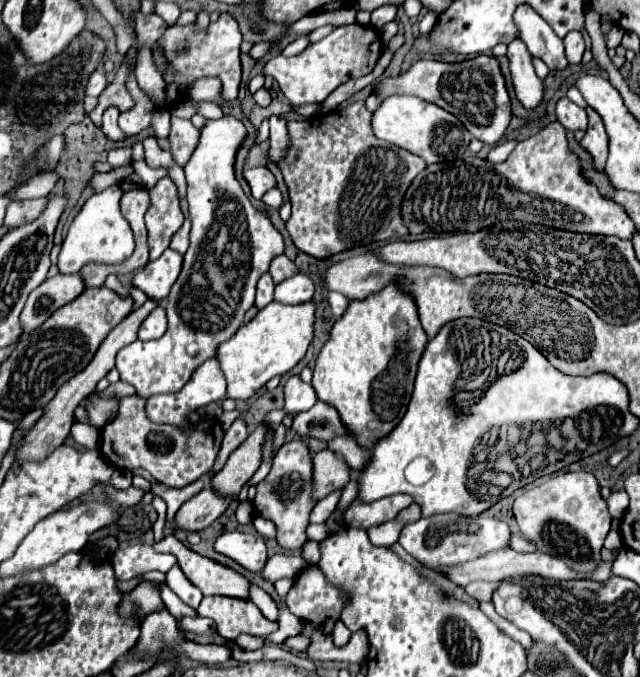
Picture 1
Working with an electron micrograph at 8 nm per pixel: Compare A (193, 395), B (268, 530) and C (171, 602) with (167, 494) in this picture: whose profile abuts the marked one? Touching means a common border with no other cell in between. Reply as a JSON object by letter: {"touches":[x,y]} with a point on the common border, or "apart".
{"A":"apart","B":"apart","C":"apart"}

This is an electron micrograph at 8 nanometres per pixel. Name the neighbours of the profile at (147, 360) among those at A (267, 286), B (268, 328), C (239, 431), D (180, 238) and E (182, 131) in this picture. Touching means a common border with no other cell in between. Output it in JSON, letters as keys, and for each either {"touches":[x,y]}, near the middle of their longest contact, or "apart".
{"A":{"touches":[255,287]},"B":{"touches":[226,339]},"C":"apart","D":{"touches":[189,235]},"E":{"touches":[194,149]}}

